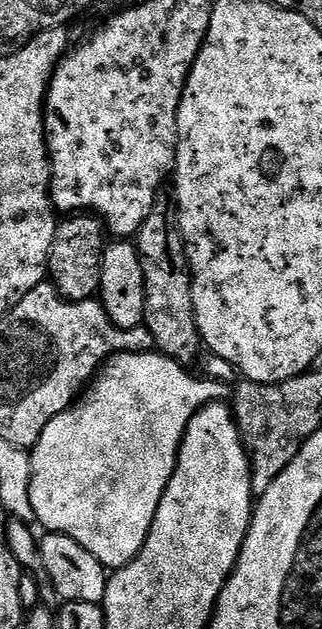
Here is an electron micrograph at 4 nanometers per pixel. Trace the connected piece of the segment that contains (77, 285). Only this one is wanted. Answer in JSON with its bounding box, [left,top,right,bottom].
[47,213,106,301]

